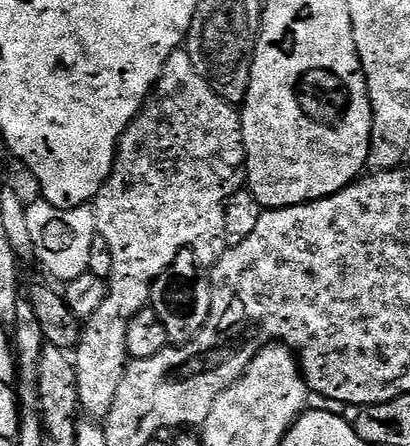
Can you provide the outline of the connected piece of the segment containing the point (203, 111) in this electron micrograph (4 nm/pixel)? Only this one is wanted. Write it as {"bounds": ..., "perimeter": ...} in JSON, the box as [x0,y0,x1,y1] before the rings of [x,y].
{"bounds":[72,48,246,423],"perimeter":[[[185,48],[178,49],[168,63],[164,63],[162,77],[147,97],[141,113],[118,140],[118,153],[110,177],[92,202],[98,224],[97,236],[103,237],[108,243],[108,251],[112,251],[112,271],[104,303],[100,303],[96,315],[85,318],[72,353],[76,387],[80,387],[80,409],[87,418],[102,423],[112,411],[116,391],[120,391],[120,379],[124,379],[128,364],[126,336],[130,320],[150,305],[150,292],[161,278],[158,276],[165,274],[183,251],[194,250],[203,262],[210,263],[227,248],[224,231],[226,200],[237,189],[243,188],[245,181],[246,152],[239,110],[220,99],[220,95],[208,87],[200,71],[196,71]]]}

